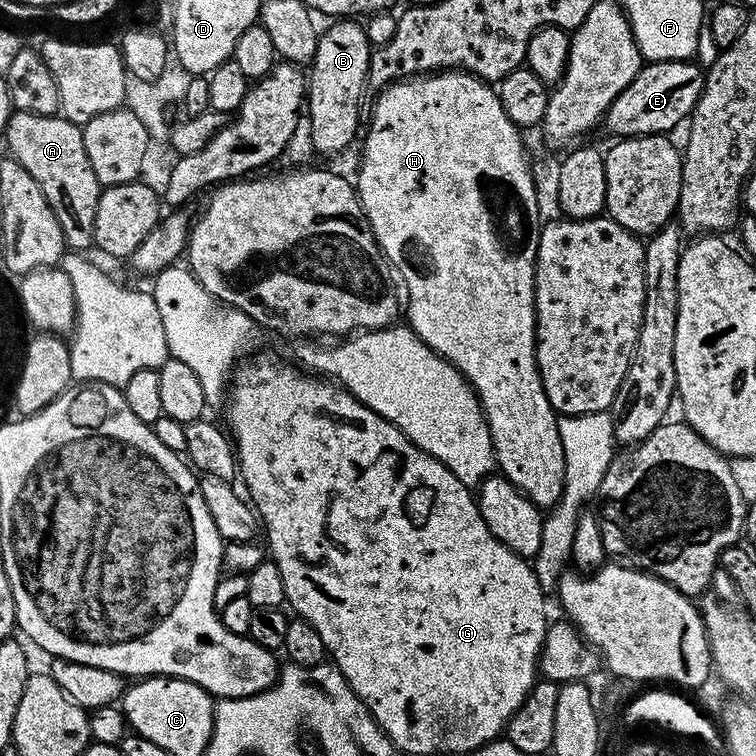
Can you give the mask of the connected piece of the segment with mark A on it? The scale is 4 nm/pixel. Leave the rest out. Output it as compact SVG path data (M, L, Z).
M13 111L8 119L2 140L8 143L11 159L26 166L30 178L42 186L58 226L62 226L64 243L72 250L85 250L94 244L94 214L98 214L98 198L102 185L86 158L84 129L81 125L70 122L63 114L43 116L29 112Z

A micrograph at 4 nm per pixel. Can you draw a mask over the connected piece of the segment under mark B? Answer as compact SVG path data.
M340 18L319 33L316 53L306 76L306 124L312 127L312 144L320 152L340 152L356 136L360 124L360 95L368 83L368 63L374 48L368 43L364 24Z

